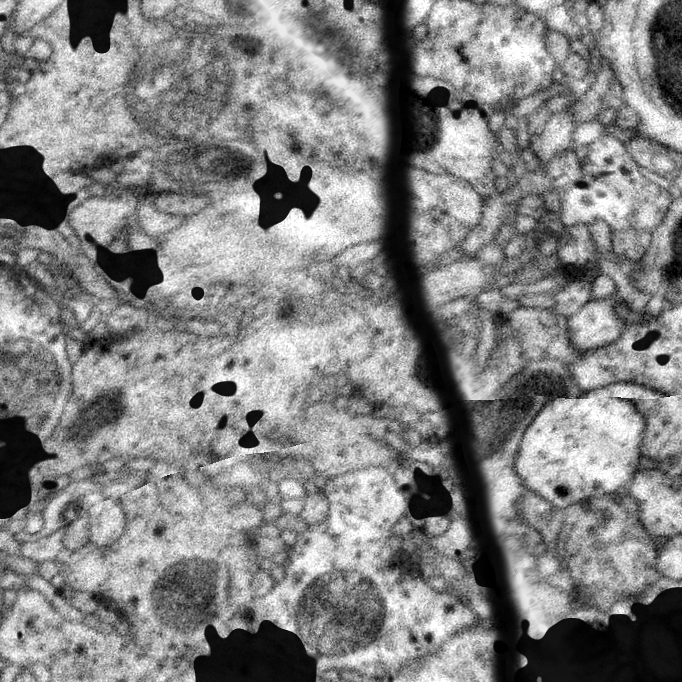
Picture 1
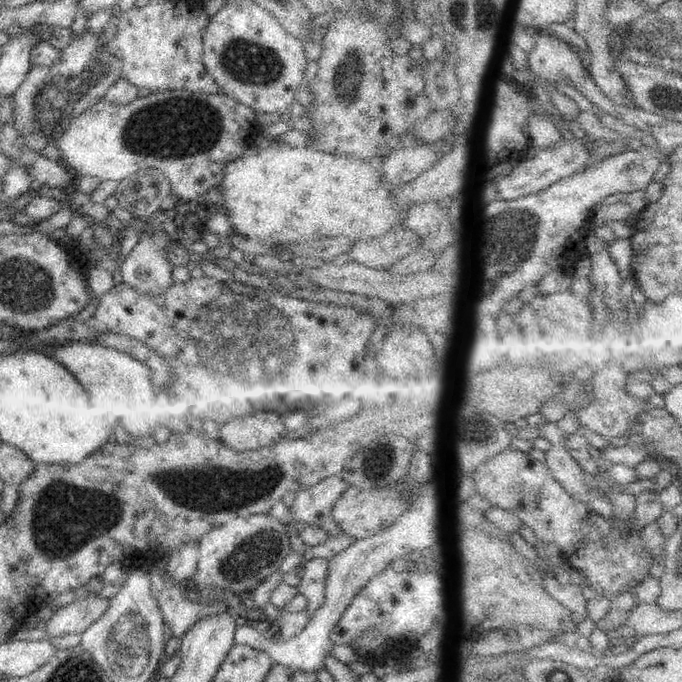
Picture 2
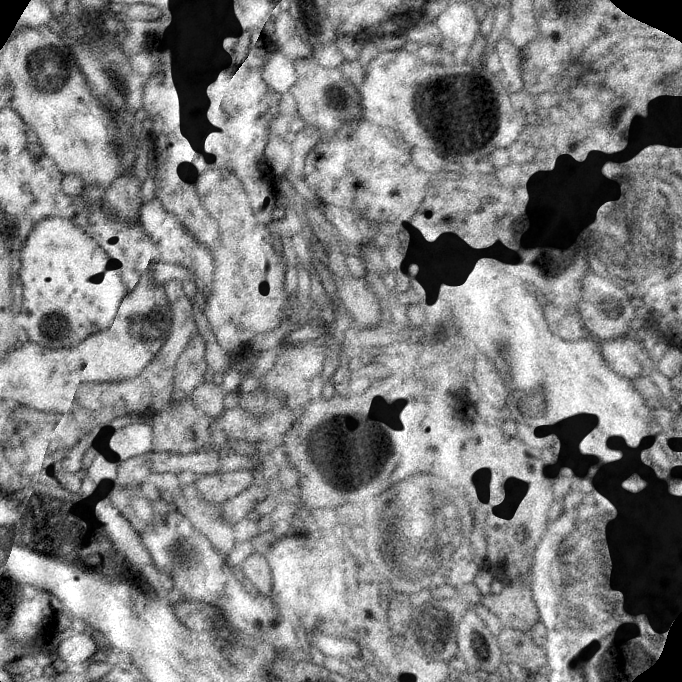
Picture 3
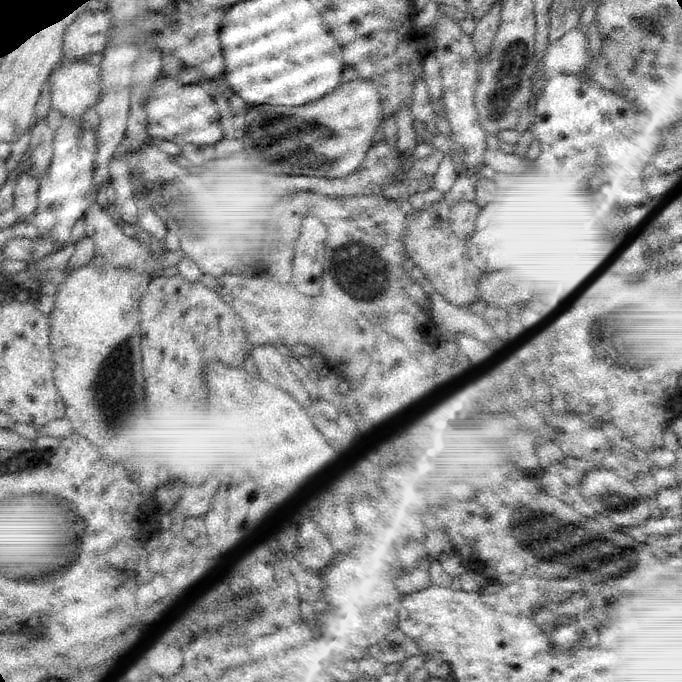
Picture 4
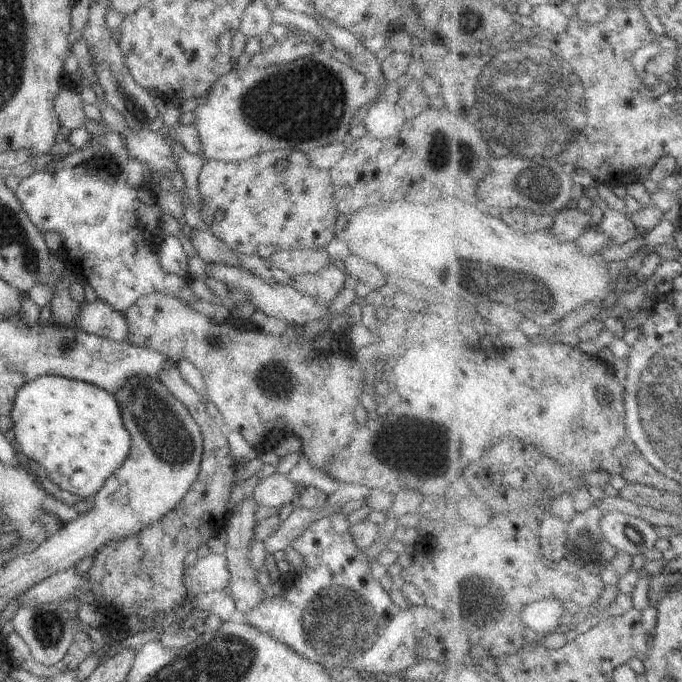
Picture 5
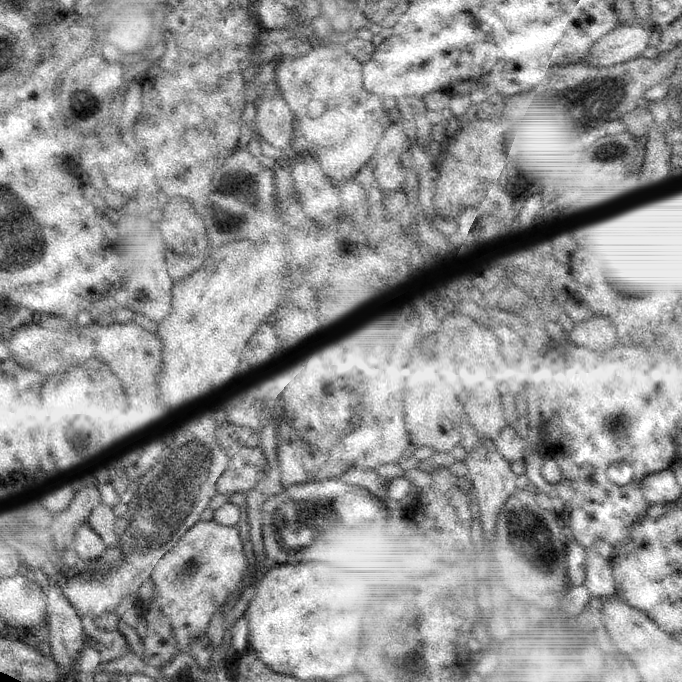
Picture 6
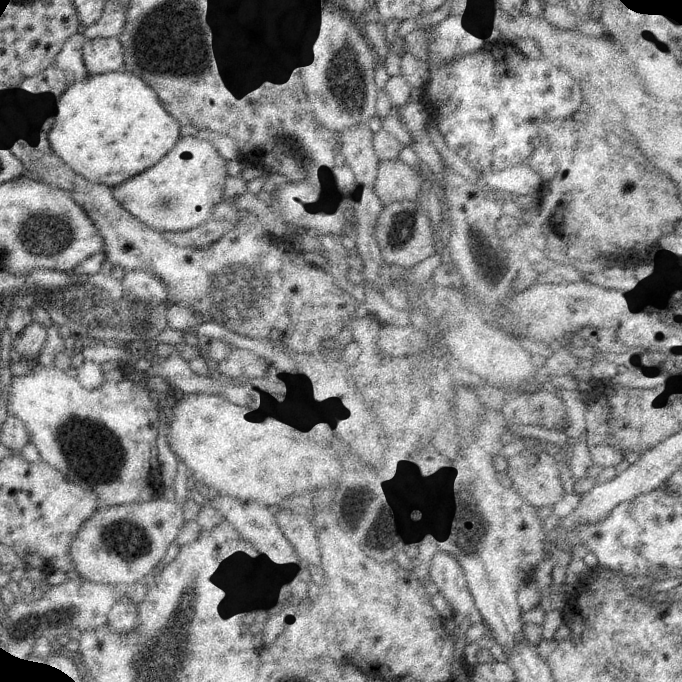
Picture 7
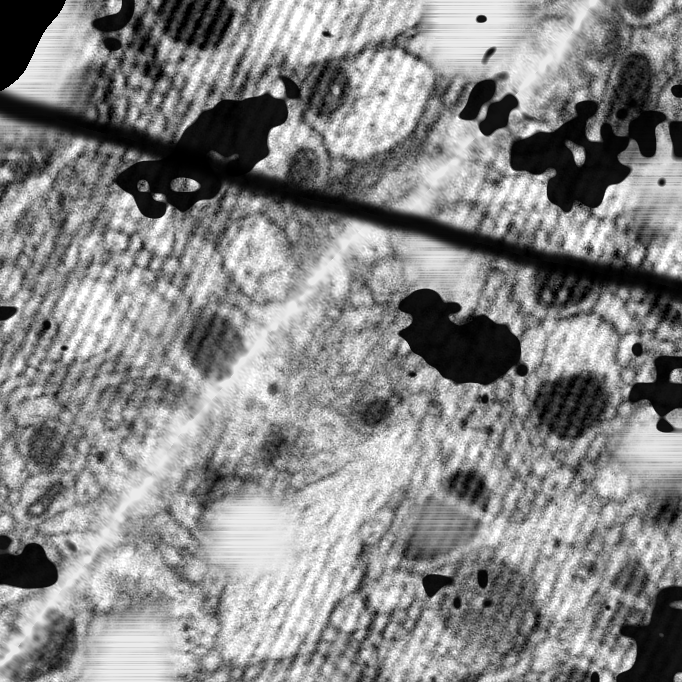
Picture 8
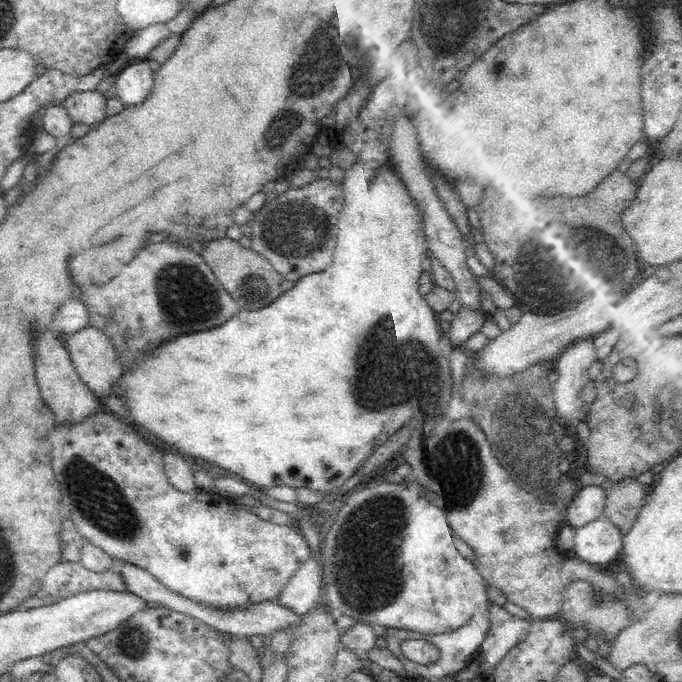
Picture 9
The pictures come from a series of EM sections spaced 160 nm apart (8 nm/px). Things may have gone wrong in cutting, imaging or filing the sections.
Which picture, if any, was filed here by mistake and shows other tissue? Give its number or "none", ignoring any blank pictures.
9

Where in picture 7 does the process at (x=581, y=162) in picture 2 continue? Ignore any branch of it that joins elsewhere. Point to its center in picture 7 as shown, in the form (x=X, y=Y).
(x=450, y=576)

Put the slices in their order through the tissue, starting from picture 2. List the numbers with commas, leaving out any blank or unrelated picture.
2, 7, 6, 4, 1, 5, 3, 8

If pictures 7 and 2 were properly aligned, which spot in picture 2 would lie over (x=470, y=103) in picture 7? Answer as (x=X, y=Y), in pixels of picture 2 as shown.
(x=365, y=614)

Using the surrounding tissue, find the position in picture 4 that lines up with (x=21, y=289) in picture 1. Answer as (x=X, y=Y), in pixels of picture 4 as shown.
(x=461, y=652)

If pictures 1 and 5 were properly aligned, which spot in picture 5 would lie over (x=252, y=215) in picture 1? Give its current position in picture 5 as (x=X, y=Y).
(x=473, y=234)

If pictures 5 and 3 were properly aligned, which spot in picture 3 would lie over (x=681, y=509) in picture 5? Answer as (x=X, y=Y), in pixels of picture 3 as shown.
(x=536, y=655)

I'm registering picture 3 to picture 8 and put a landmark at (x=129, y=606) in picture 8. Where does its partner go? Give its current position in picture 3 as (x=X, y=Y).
(x=599, y=574)

